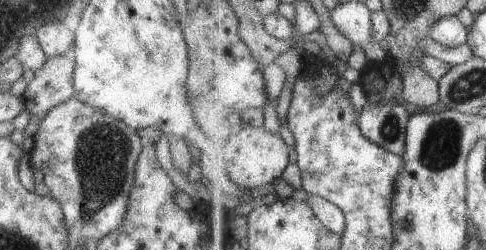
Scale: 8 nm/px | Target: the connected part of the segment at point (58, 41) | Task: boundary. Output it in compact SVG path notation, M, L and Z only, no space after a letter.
M61 21L44 23L36 32L36 37L48 57L63 55L70 48L74 48L74 32Z

